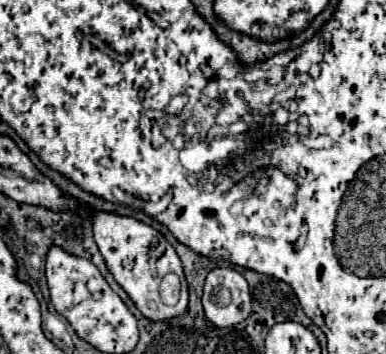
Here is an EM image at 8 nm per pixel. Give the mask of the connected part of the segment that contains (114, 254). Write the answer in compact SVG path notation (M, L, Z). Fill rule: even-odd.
M95 213L93 215L93 233L95 241L99 245L99 251L107 263L107 269L115 277L115 281L125 289L125 293L131 297L135 307L149 319L149 321L167 321L177 315L187 315L187 303L189 303L189 293L187 293L187 283L183 275L183 267L175 249L165 241L165 237L155 231L153 227L131 219L131 217L121 217L117 213ZM157 241L157 243L155 243ZM155 245L159 247L159 257L157 261L151 261L151 249ZM157 271L157 273L155 273ZM165 273L177 273L181 277L181 299L175 307L163 305L159 299L159 281Z

